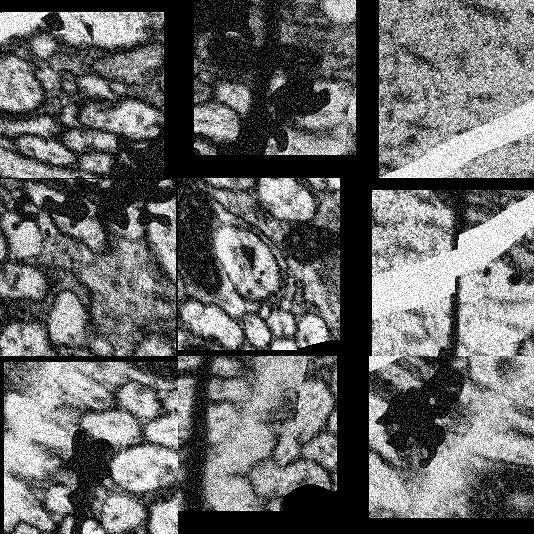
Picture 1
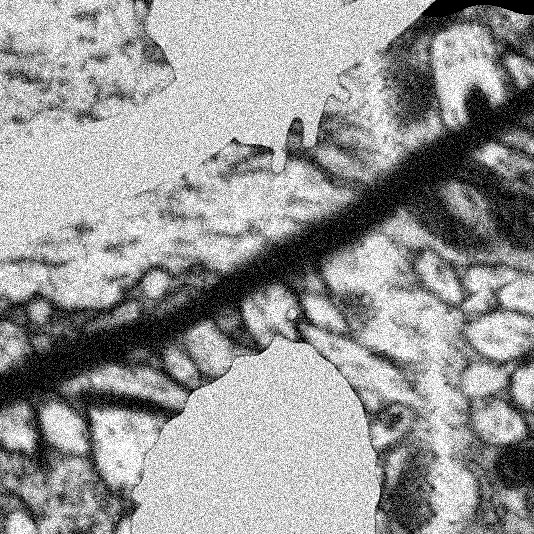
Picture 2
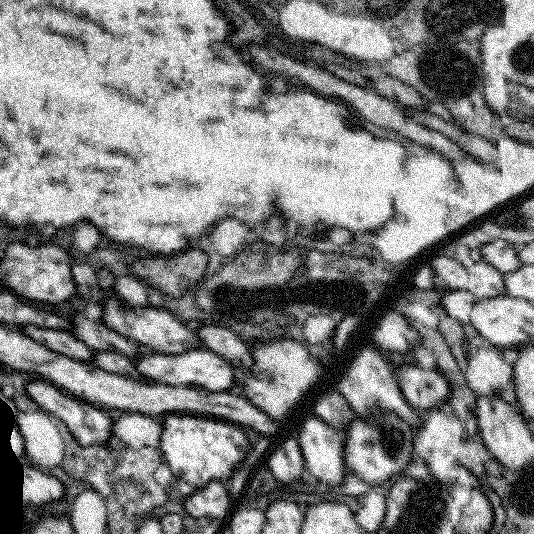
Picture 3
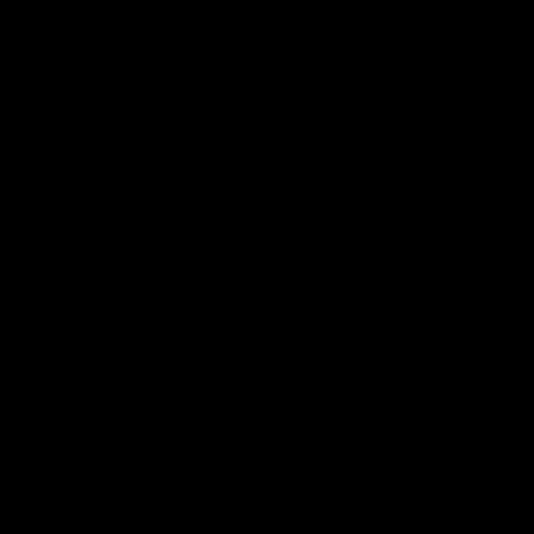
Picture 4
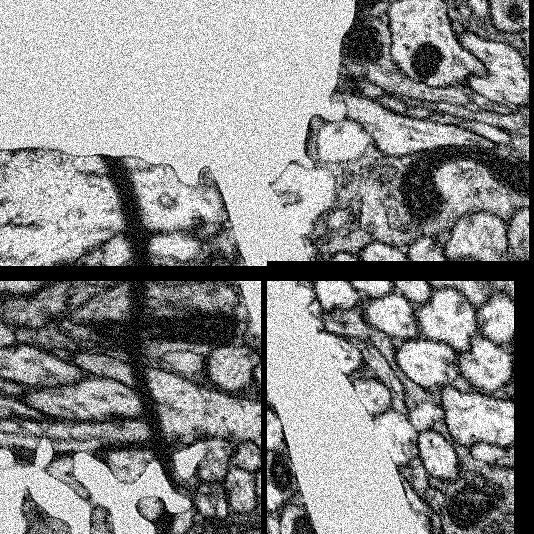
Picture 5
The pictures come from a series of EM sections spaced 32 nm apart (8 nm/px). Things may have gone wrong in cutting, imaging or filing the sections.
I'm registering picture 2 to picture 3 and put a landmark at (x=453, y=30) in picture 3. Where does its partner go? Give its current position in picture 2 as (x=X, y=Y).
(x=405, y=48)

